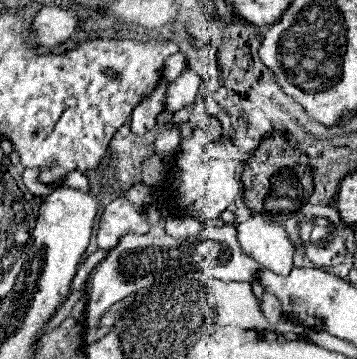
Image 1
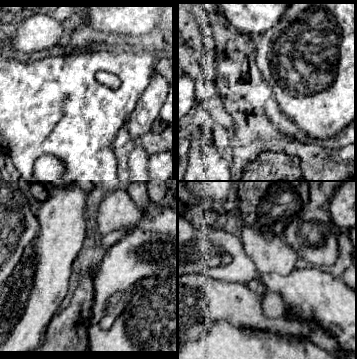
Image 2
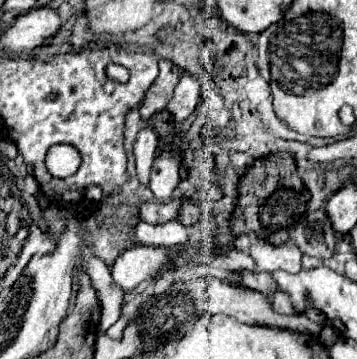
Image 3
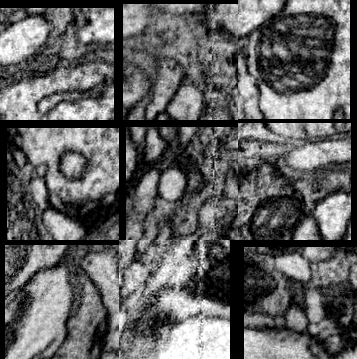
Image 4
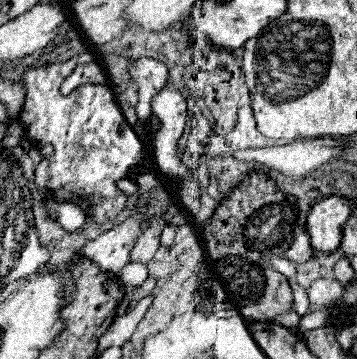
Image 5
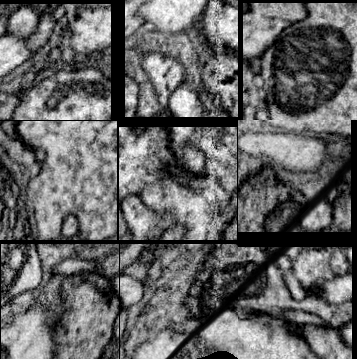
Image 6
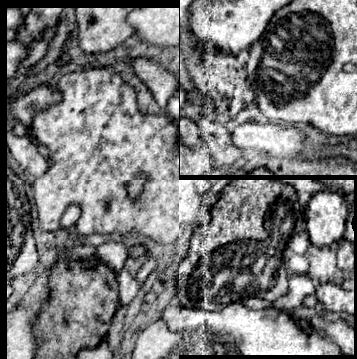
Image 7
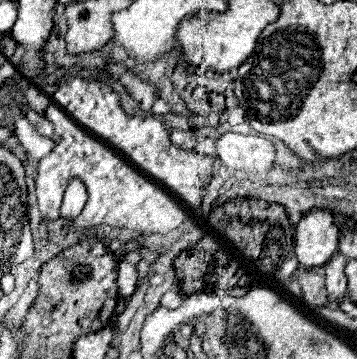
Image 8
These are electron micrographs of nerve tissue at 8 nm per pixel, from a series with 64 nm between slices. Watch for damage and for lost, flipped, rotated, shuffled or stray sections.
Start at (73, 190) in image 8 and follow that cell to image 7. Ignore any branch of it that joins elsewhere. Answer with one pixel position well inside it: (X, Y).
(71, 216)

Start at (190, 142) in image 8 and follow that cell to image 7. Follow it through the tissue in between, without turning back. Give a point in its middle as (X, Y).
(188, 131)

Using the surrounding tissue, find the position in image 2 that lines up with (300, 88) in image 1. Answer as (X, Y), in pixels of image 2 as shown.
(297, 92)

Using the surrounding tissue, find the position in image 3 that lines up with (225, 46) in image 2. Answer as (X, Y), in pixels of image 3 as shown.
(228, 42)

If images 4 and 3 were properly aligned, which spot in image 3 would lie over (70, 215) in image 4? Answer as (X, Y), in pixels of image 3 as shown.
(64, 207)

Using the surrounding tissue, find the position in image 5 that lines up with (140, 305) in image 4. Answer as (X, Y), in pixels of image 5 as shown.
(158, 299)

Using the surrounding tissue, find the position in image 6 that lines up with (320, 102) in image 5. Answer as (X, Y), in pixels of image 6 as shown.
(340, 110)

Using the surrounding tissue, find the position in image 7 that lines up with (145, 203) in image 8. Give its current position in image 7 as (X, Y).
(140, 216)

